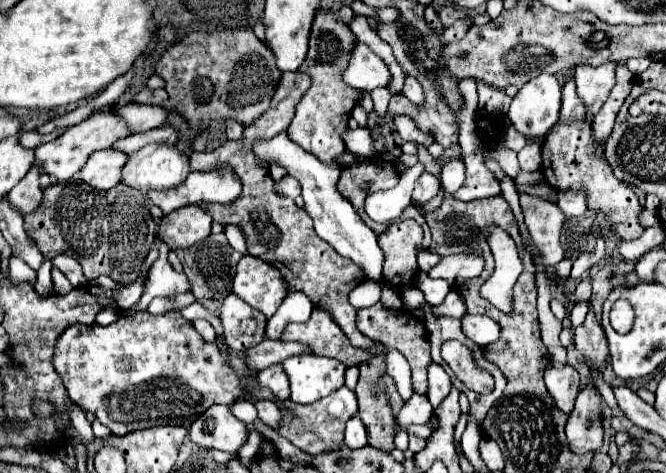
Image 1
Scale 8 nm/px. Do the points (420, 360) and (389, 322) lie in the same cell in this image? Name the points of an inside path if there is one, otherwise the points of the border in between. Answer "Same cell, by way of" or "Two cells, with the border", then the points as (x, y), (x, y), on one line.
Same cell, by way of (404, 344)

